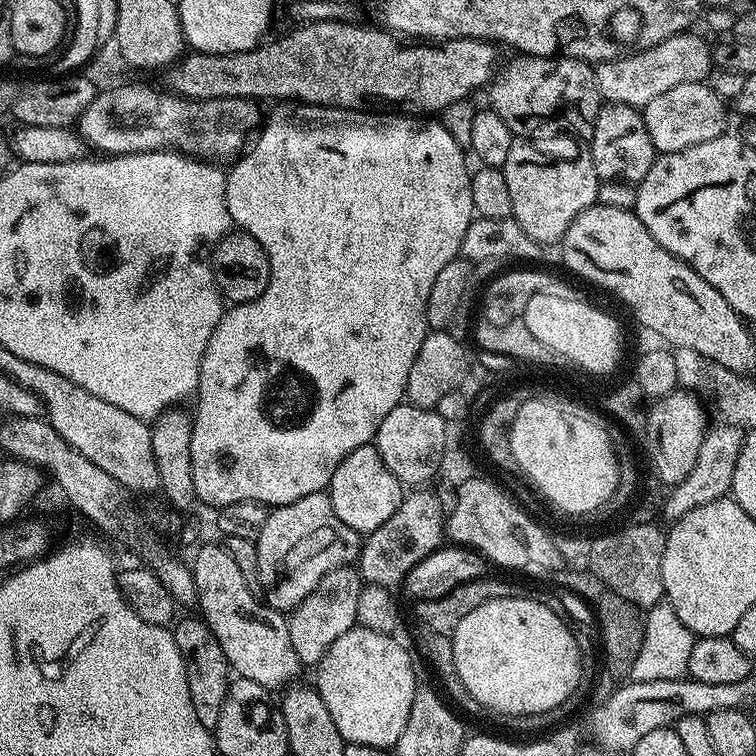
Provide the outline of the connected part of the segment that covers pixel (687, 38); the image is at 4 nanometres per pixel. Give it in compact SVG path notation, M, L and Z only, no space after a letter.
M692 30L680 32L677 36L666 38L666 42L660 42L658 46L633 52L631 56L622 56L618 60L597 63L596 81L601 101L642 110L653 98L658 98L658 94L663 94L673 86L707 81L714 68L712 48L694 33Z

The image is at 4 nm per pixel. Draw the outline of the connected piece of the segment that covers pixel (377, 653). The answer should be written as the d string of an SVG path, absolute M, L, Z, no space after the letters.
M359 626L346 630L342 638L334 638L330 650L315 665L316 693L326 702L326 710L330 710L330 718L334 718L334 726L338 726L338 734L349 744L374 746L391 749L402 738L402 730L406 730L406 718L410 718L410 706L414 702L414 690L418 683L416 672L412 669L412 656L396 641L395 635L378 634L374 630L366 630Z

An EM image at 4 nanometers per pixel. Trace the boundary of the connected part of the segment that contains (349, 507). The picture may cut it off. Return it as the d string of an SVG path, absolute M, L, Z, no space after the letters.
M372 444L354 450L354 454L341 462L338 470L334 470L326 491L334 506L334 514L338 514L346 526L361 534L378 530L378 526L382 526L382 522L386 522L386 518L398 510L406 495L405 485L394 478L390 470L386 470L386 462L382 462L378 450Z

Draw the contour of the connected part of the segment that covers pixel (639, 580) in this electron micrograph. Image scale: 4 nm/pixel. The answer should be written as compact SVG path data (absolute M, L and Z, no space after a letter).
M635 522L627 525L621 532L612 532L603 534L597 540L589 543L586 558L588 554L587 567L593 576L598 577L606 586L610 586L610 590L614 590L614 594L622 594L622 598L626 598L629 604L637 604L642 610L652 608L665 599L664 583L662 582L662 558L666 552L666 542L668 537L665 529L656 528L655 523L637 524Z

